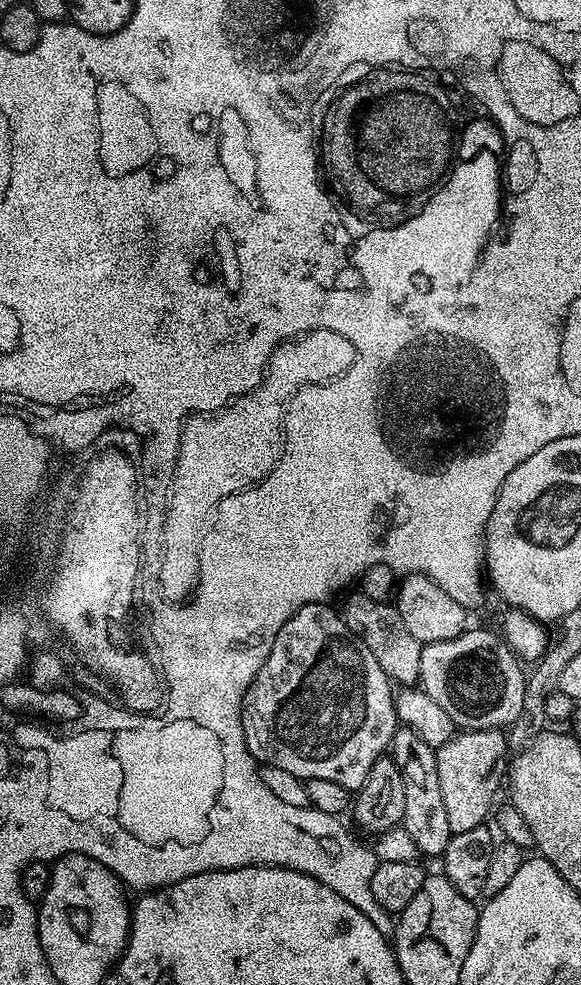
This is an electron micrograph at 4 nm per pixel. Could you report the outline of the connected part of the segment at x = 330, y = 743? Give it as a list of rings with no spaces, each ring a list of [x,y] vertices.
[[[324,602],[302,606],[280,627],[274,638],[274,646],[270,646],[270,654],[266,658],[262,670],[258,670],[258,674],[252,679],[252,685],[249,686],[244,695],[244,704],[240,708],[242,730],[250,754],[261,765],[278,766],[303,781],[310,778],[327,778],[329,782],[338,782],[338,786],[346,786],[349,790],[359,790],[366,782],[375,760],[389,751],[392,736],[396,733],[398,727],[394,684],[384,673],[382,666],[378,666],[374,654],[370,654],[370,650],[364,645],[363,640],[359,636],[355,636],[344,624],[343,615],[337,609],[335,612],[334,609],[328,607],[332,606]]]

